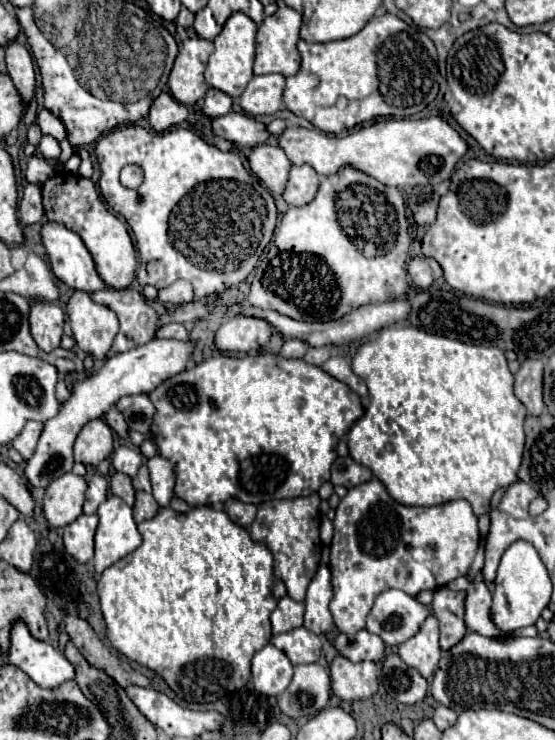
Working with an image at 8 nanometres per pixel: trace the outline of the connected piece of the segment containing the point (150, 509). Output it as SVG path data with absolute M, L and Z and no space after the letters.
M139 492L135 494L135 504L133 504L133 518L135 518L135 522L153 518L157 510L159 510L159 504L155 502L155 498L151 494L141 492L141 504L139 504Z

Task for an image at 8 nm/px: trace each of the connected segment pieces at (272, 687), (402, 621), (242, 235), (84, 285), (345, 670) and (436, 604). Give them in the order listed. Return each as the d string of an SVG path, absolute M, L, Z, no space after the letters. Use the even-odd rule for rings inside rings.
M267 644L255 652L251 660L251 676L257 692L265 696L279 696L293 678L293 664L281 650Z
M385 590L367 616L367 630L381 636L385 646L399 646L413 638L431 610L401 590Z
M123 126L123 128L115 128L107 134L103 134L95 144L95 154L97 154L97 160L99 160L99 168L101 168L99 190L105 198L105 202L117 214L121 214L127 220L127 224L131 226L131 230L135 234L135 242L137 242L139 258L141 258L141 264L139 264L139 270L137 270L137 280L139 280L141 286L151 284L155 288L167 288L175 280L187 280L187 282L193 284L193 290L195 290L197 298L207 298L211 294L221 294L225 288L231 288L231 286L243 282L251 274L251 270L255 268L255 264L257 264L259 256L263 254L265 246L271 242L273 230L277 226L277 208L275 208L275 202L273 202L273 196L269 194L269 190L265 186L261 186L261 182L245 170L241 158L235 152L221 152L219 148L207 144L197 134L193 134L191 130L185 130L185 128L173 128L173 130L165 130L165 132L151 132L151 130L145 130L143 126ZM125 164L137 164L145 174L143 184L137 190L129 190L129 188L119 184L119 172Z
M45 222L41 226L41 242L45 246L45 252L49 256L49 264L53 274L65 282L69 288L73 290L83 290L83 292L95 292L95 290L105 290L105 282L99 278L99 274L95 272L95 264L93 258L89 254L89 250L85 248L85 244L81 242L81 236L71 232L67 226L59 224L59 222Z
M335 656L329 666L331 670L331 690L345 702L367 700L377 694L377 672L375 662L347 662L347 658Z
M439 588L435 592L431 608L433 616L439 620L441 650L453 648L467 634L467 626L463 622L463 602L465 602L463 592L455 592L449 588Z

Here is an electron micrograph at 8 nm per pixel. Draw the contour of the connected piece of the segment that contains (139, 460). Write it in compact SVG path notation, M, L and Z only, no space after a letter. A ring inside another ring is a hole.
M119 446L113 456L111 456L111 464L117 472L123 472L127 476L135 476L139 466L143 464L143 454L139 454L139 450L135 450L133 446Z

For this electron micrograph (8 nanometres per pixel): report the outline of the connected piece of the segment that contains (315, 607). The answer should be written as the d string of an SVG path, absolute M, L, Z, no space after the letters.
M319 566L317 574L313 576L307 596L305 596L305 628L313 634L325 634L333 628L333 618L329 612L331 600L331 572L327 566Z

